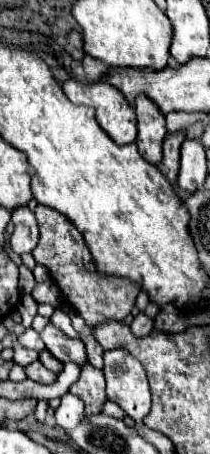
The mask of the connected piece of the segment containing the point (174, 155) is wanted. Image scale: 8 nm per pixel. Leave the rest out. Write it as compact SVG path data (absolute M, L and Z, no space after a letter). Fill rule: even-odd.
M184 131L168 133L164 139L164 161L162 161L162 171L166 173L166 179L176 187L176 175L180 167L180 145L186 139Z

